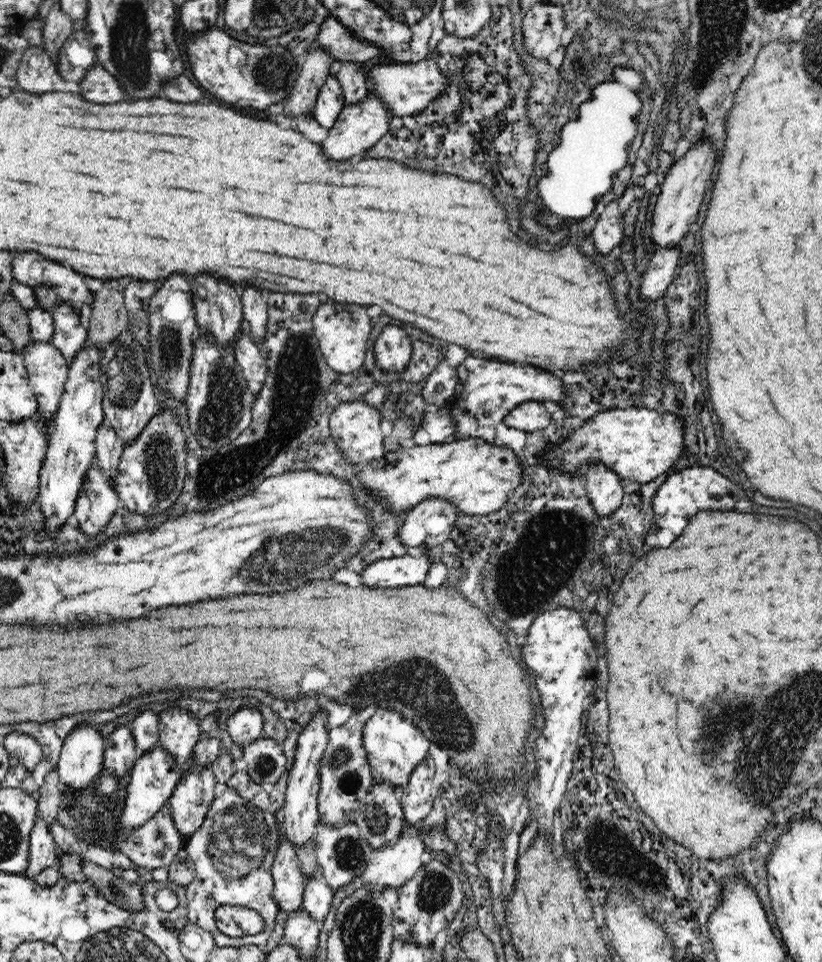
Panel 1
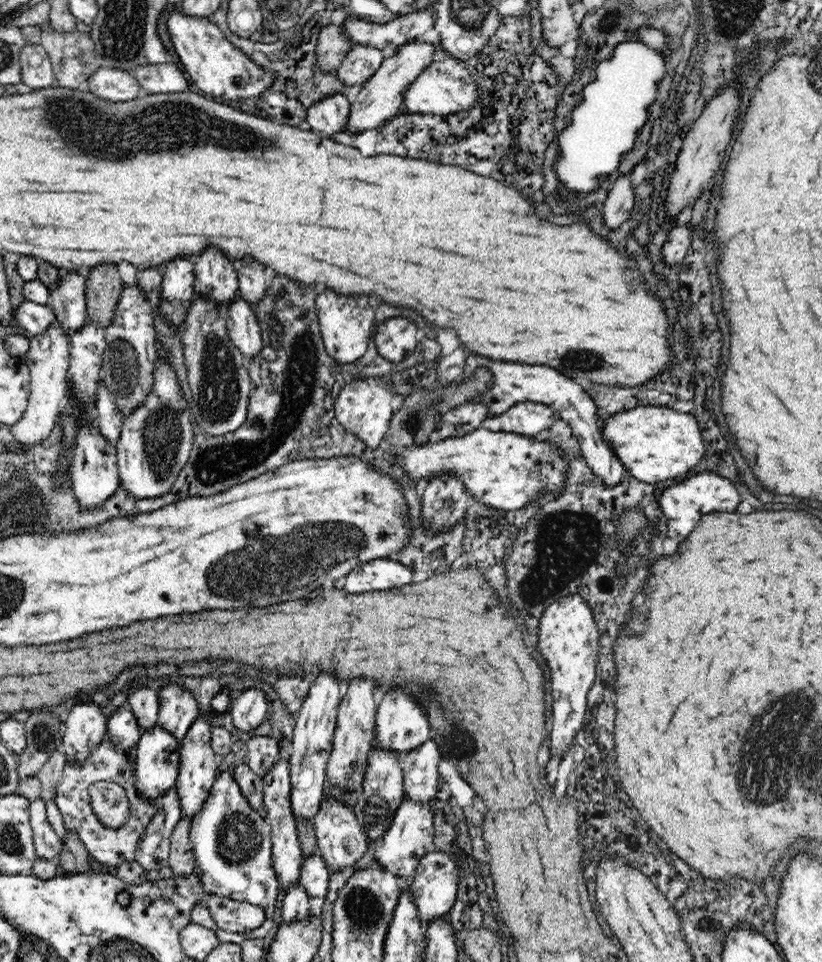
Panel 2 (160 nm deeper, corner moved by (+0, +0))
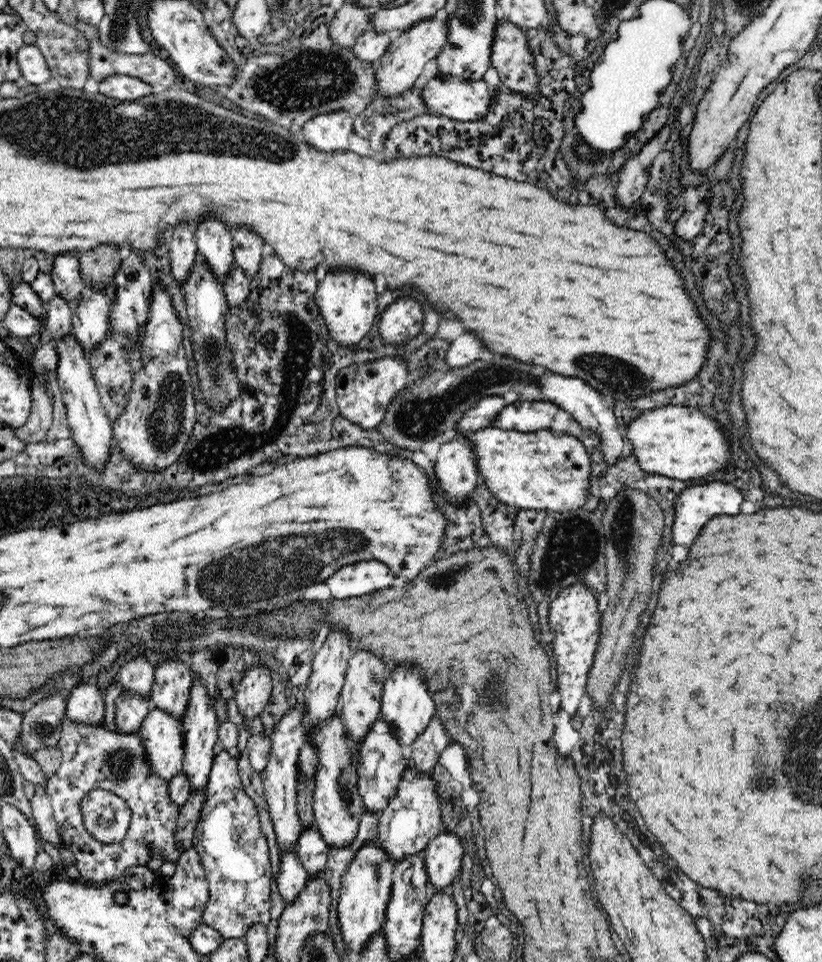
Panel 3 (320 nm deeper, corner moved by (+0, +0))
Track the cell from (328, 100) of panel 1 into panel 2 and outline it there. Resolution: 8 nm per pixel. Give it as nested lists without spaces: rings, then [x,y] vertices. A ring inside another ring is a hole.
[[[335,93],[308,108],[306,122],[310,130],[324,136],[346,131],[350,117],[351,103],[344,93]]]

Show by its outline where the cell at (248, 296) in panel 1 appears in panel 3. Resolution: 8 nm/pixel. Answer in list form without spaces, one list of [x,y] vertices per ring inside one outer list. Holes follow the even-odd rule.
[[[238,228],[234,232],[234,259],[250,280],[257,273],[258,260],[262,261],[262,246],[264,242],[256,232],[248,228]]]

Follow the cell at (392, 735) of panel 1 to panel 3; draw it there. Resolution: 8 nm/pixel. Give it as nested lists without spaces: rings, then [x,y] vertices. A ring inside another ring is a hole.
[[[400,664],[385,678],[383,685],[381,718],[389,724],[392,734],[398,737],[402,746],[411,745],[428,728],[430,719],[435,716],[435,702],[428,691],[428,685],[424,683],[424,672],[420,666]]]

